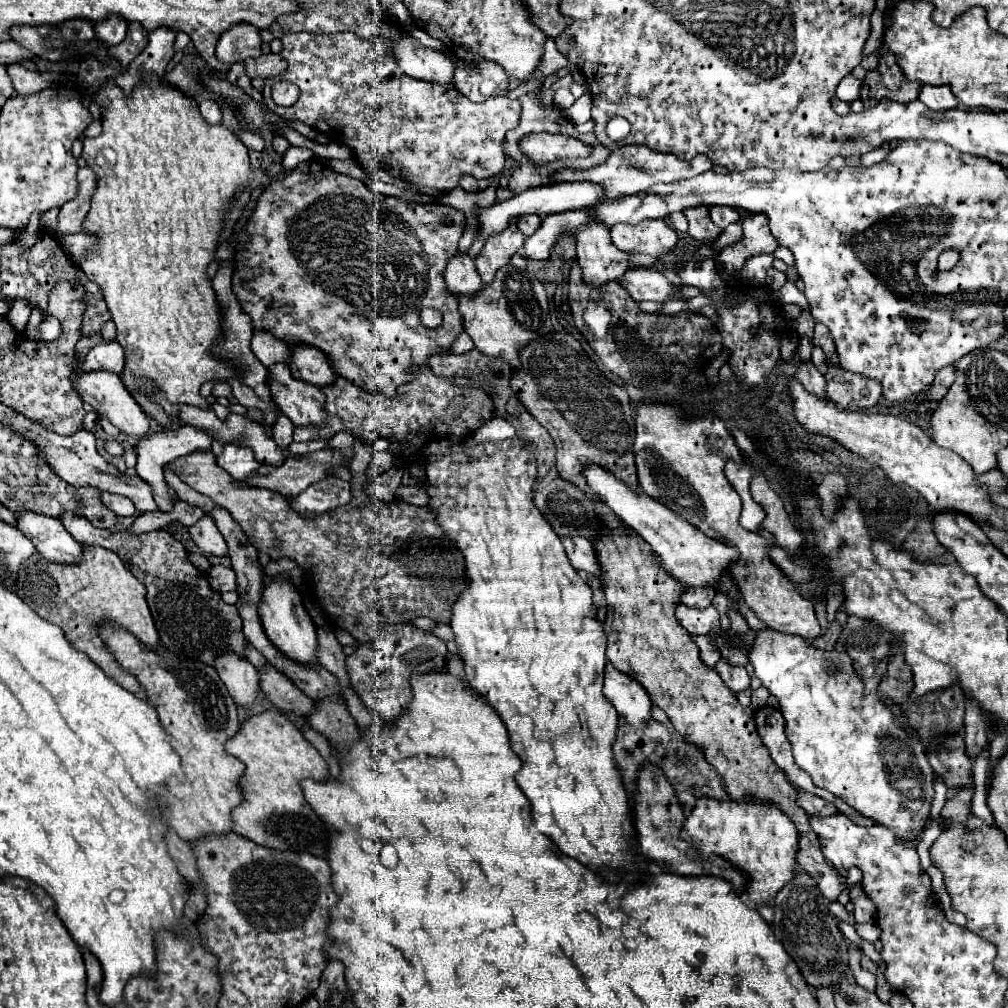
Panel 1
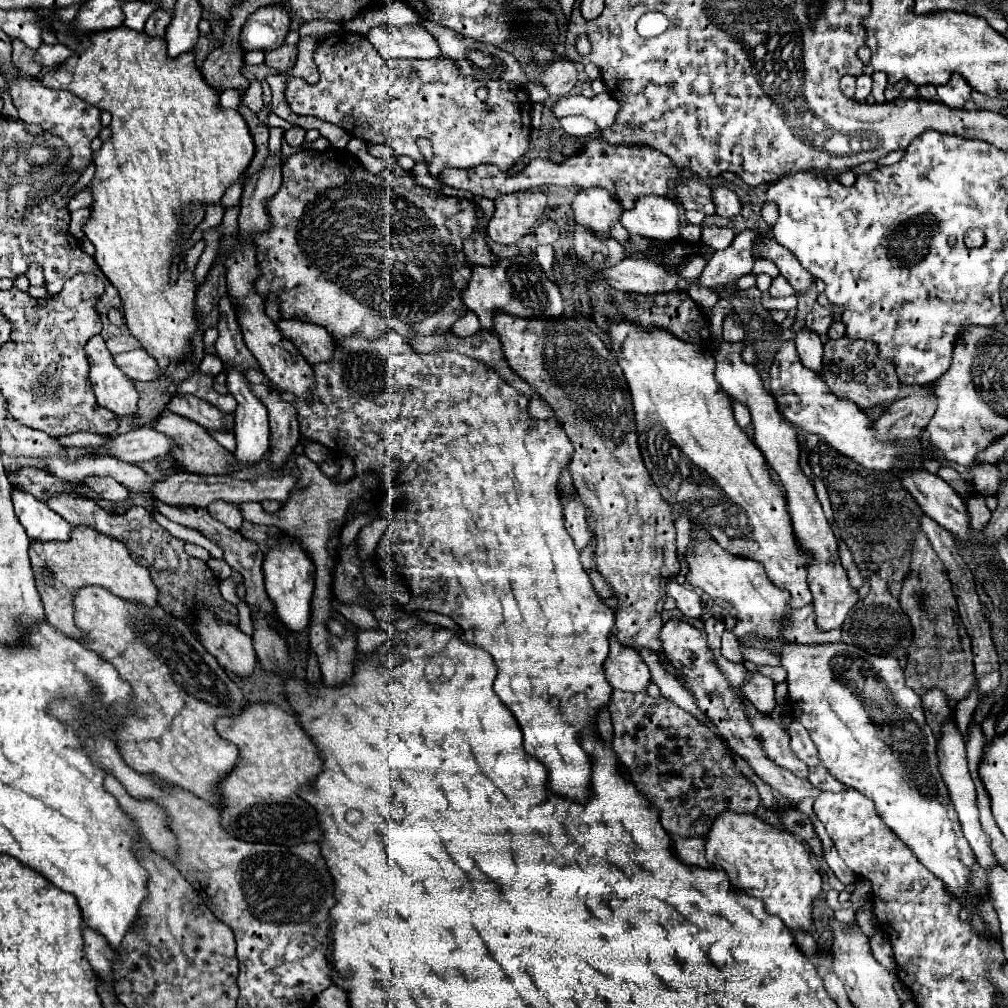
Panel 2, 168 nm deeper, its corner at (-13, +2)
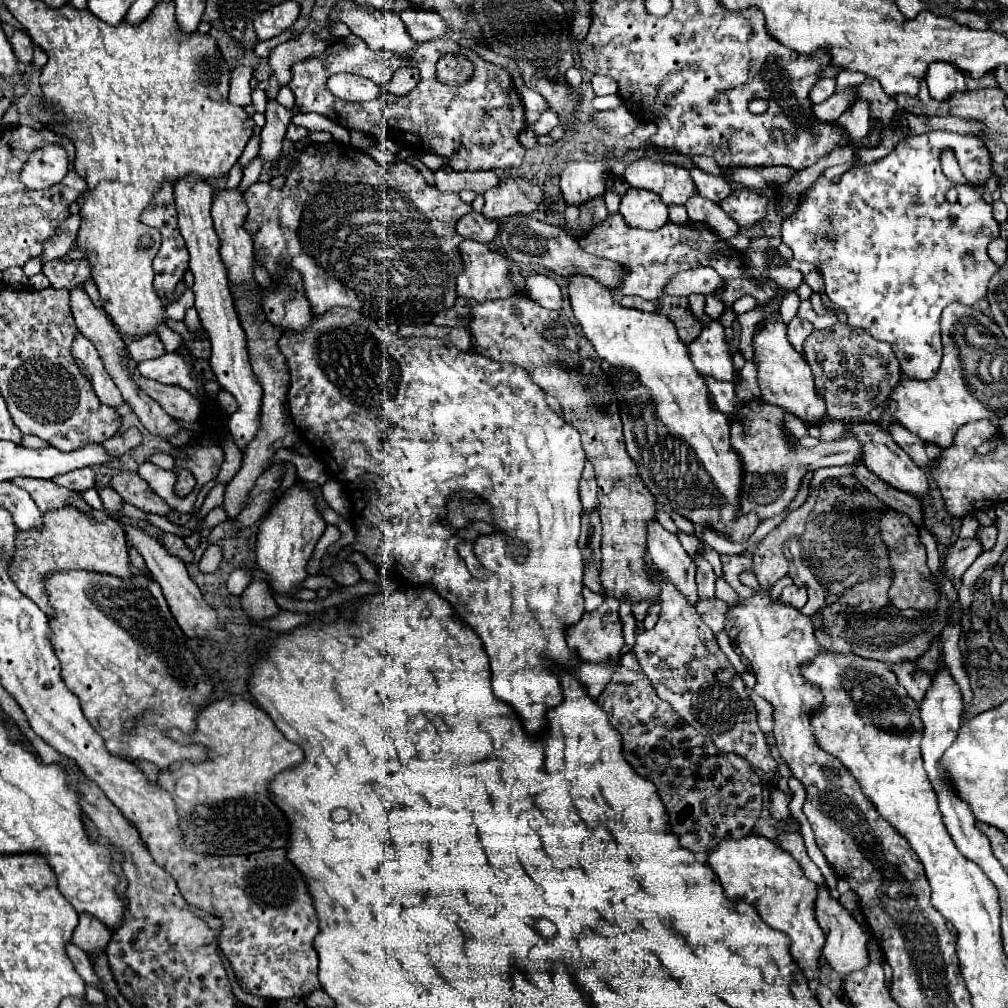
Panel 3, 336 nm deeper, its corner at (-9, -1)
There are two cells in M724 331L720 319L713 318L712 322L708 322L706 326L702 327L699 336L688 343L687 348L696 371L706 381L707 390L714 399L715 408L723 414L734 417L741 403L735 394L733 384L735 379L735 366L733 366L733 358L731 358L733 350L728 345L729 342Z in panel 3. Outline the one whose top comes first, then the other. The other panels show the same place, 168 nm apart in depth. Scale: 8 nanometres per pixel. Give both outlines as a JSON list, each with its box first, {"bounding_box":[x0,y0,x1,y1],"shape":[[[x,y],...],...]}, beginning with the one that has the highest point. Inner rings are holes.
[{"bounding_box":[688,318,735,382],"shape":[[[713,318],[702,327],[699,336],[688,343],[691,362],[702,377],[711,376],[720,381],[734,382],[735,366],[731,358],[732,349],[724,334],[720,319]]]},{"bounding_box":[704,376,741,417],"shape":[[[711,376],[704,377],[707,390],[710,391],[711,397],[714,399],[715,408],[719,409],[723,414],[734,417],[741,405],[735,394],[734,384],[732,382],[720,381]]]}]

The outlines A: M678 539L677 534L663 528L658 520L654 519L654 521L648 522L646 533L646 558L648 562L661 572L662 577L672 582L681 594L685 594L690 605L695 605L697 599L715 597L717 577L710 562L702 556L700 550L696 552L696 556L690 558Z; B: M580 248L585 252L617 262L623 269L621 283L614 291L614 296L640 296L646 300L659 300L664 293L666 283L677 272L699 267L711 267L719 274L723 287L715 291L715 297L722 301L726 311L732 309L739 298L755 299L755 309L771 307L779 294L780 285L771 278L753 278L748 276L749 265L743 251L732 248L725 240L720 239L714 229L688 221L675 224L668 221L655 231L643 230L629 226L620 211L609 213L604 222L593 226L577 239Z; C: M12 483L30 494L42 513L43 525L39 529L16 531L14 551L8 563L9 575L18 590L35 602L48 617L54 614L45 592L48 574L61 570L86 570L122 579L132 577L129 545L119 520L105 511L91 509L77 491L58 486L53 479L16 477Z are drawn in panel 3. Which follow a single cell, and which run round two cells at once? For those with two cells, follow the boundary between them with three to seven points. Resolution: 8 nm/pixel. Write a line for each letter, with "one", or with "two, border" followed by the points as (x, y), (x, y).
A: two, border (691, 558), (690, 560), (694, 565), (696, 592), (699, 598)
B: one
C: two, border (91, 511), (83, 511), (78, 507), (68, 504), (42, 513)

